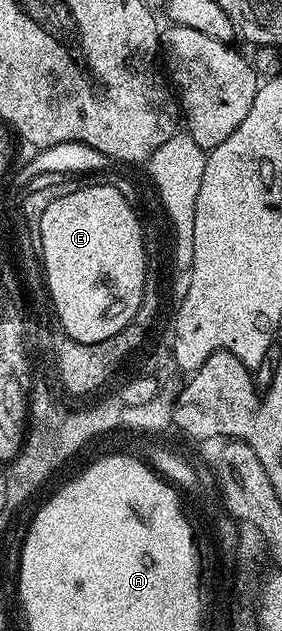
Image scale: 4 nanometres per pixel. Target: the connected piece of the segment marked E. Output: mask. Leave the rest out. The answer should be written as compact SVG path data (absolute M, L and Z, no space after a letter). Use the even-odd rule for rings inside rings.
M96 183L93 187L77 186L74 193L66 193L66 197L58 197L58 201L50 201L46 213L42 213L40 225L42 274L46 280L46 290L50 296L50 302L64 327L64 331L69 338L77 343L106 342L106 336L114 337L116 327L120 327L120 323L124 323L124 319L128 319L128 315L132 315L132 307L136 307L136 299L140 299L140 275L144 275L144 259L140 259L140 240L146 236L143 228L140 227L139 217L131 205L128 204L126 195L120 193L116 187L108 183Z

